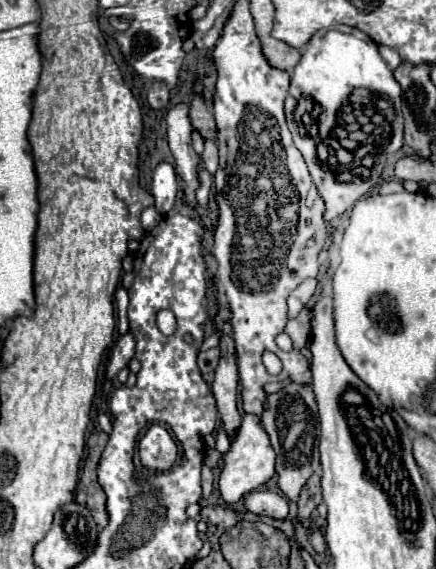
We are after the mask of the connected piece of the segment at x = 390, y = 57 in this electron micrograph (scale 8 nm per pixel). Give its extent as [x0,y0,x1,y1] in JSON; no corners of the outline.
[378,45,400,69]

